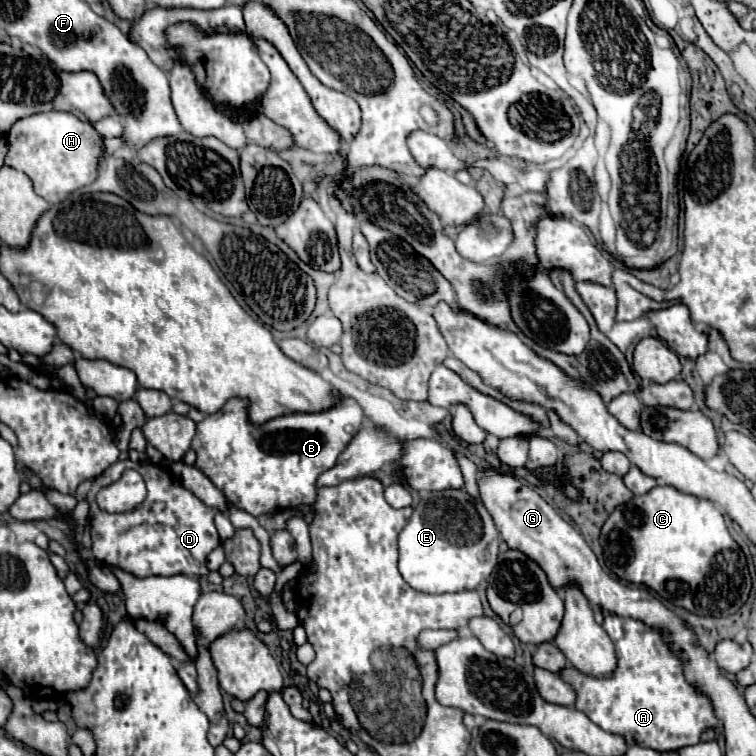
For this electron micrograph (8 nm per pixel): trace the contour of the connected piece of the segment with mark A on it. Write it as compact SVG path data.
M606 614L602 626L616 646L618 668L612 678L606 680L576 674L574 668L562 670L560 678L566 680L578 694L574 708L584 712L602 730L622 736L628 746L636 744L666 752L700 742L700 734L706 728L716 726L714 710L708 698L696 694L686 682L682 662L662 642L662 634L638 620L616 614Z

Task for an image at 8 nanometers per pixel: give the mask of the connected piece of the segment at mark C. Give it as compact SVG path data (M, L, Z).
M654 486L644 496L634 496L626 504L618 506L602 526L600 544L604 548L606 566L618 578L632 584L644 584L658 592L660 598L698 616L732 616L742 608L752 588L746 558L730 536L724 516L716 504L692 494L684 494L672 486Z

